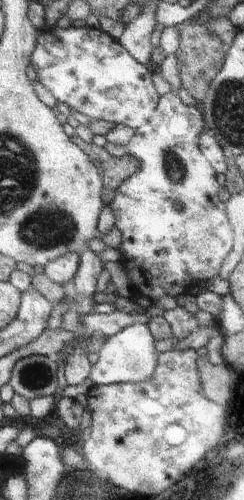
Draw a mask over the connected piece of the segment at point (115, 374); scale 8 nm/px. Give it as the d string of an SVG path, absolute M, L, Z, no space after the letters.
M134 324L109 337L107 344L98 353L98 361L92 366L88 386L95 385L121 385L124 383L141 384L151 381L158 364L158 356L155 348L155 338L147 324Z

